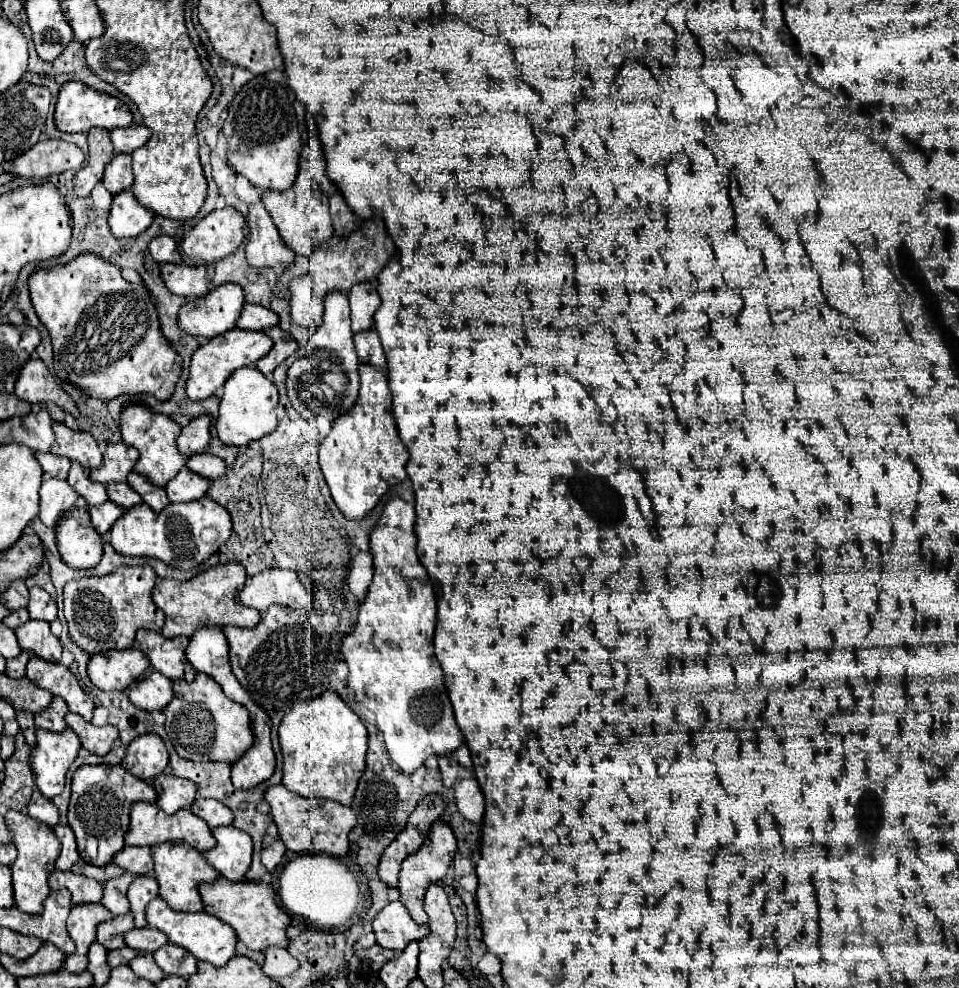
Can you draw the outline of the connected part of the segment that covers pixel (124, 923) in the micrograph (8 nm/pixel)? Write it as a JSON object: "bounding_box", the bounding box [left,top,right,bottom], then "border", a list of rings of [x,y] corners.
{"bounding_box":[97,914,133,950],"border":[[[123,914],[117,916],[109,922],[103,922],[101,926],[97,926],[97,942],[103,944],[107,950],[117,950],[125,946],[125,934],[129,930],[133,930],[133,914]]]}

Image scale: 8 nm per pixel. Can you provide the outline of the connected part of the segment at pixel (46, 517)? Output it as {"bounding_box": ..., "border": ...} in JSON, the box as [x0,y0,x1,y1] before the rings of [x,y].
{"bounding_box":[39,480,77,526],"border":[[[43,480],[39,488],[39,520],[45,526],[55,526],[61,520],[61,516],[73,508],[75,500],[77,494],[73,494],[73,488],[65,480]]]}

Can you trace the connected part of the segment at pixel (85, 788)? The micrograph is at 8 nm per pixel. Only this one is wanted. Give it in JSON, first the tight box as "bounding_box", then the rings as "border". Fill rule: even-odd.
{"bounding_box":[67,766,157,866],"border":[[[81,766],[73,774],[67,820],[77,838],[79,854],[85,862],[93,866],[107,866],[113,862],[113,856],[125,846],[131,804],[139,800],[155,804],[157,792],[151,784],[133,778],[123,766]]]}

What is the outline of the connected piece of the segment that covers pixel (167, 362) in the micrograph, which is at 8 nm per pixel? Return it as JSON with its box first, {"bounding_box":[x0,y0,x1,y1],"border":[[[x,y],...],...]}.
{"bounding_box":[29,254,181,402],"border":[[[81,254],[63,266],[33,272],[29,290],[37,318],[49,330],[55,354],[55,374],[63,382],[69,382],[99,400],[113,400],[123,394],[151,394],[165,402],[173,396],[181,374],[179,368],[175,368],[177,352],[165,342],[161,328],[157,326],[155,304],[147,290],[125,282],[117,266],[103,258],[95,258],[95,254]]]}

